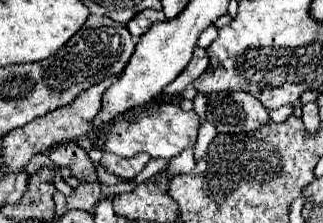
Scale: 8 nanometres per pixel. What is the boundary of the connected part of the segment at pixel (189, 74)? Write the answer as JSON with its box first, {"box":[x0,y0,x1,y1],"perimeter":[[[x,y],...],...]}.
{"box":[165,47,209,95],"perimeter":[[[195,47],[193,59],[189,61],[189,65],[183,69],[183,73],[181,73],[173,83],[169,83],[169,85],[165,87],[165,91],[171,93],[171,95],[181,93],[189,83],[193,83],[193,81],[207,69],[207,65],[209,65],[209,55],[207,55],[207,51],[201,49],[201,47]]]}

